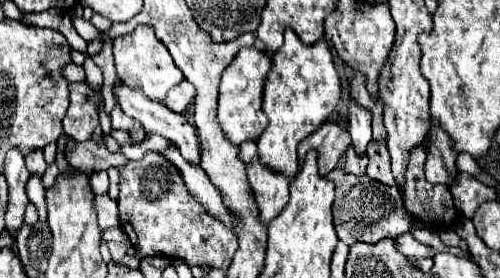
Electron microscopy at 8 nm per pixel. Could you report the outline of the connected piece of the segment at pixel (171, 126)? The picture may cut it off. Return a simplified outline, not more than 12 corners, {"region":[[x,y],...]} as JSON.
{"region":[[115,80],[113,96],[147,134],[175,142],[199,164],[199,142],[181,114]]}

